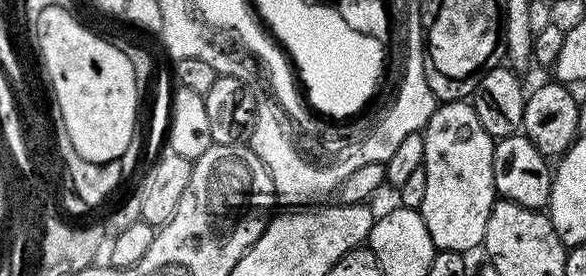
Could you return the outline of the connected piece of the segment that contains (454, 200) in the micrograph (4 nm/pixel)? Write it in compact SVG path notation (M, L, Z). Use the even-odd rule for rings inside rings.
M469 100L439 104L434 110L432 119L428 119L422 138L424 159L421 169L426 172L426 182L424 203L420 212L424 223L428 223L428 235L432 235L435 250L451 249L457 253L466 253L471 251L470 249L479 248L484 239L484 227L488 227L488 215L496 200L492 179L492 151L495 138L490 137L488 131L484 131L480 119L476 119L476 111Z

